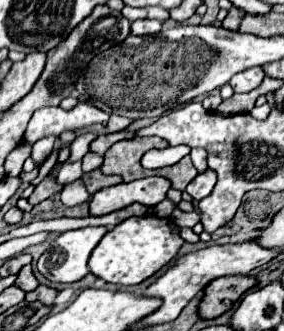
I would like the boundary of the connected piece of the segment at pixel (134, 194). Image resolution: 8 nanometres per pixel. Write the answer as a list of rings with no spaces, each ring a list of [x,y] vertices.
[[[147,176],[133,182],[121,182],[109,188],[101,188],[91,198],[91,214],[103,216],[115,210],[121,210],[133,202],[141,202],[149,208],[165,200],[171,182],[163,176]]]

